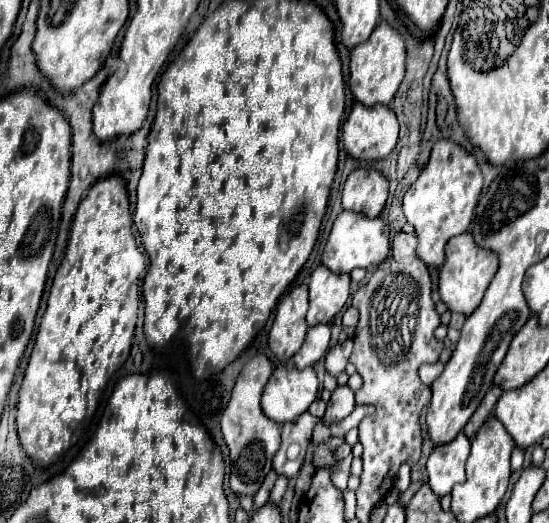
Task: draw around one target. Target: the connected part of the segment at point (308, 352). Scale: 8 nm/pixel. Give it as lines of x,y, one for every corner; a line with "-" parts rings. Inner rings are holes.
311,326
307,330
305,342
301,346
301,350
293,356
293,362
297,368
305,368
305,366
313,366
317,360
321,360
325,356
329,348
329,326

